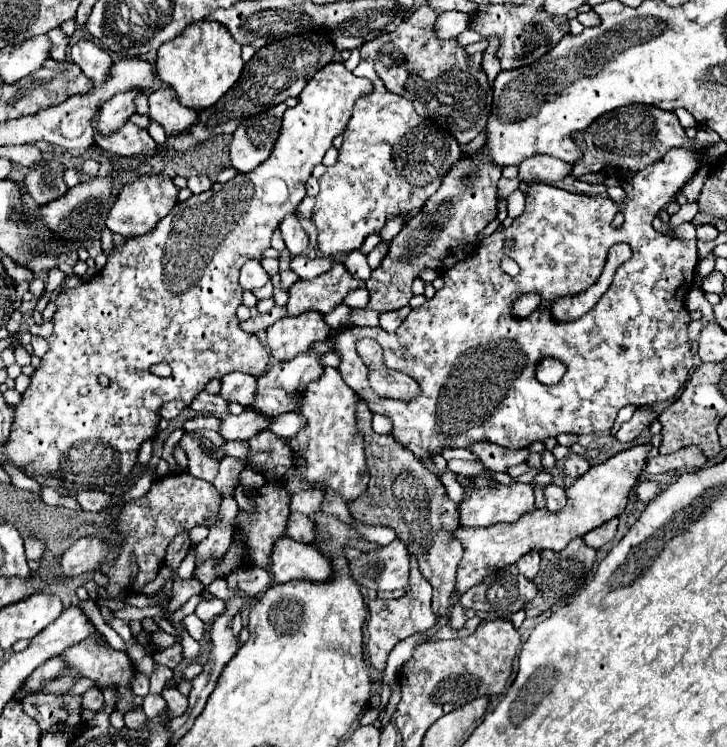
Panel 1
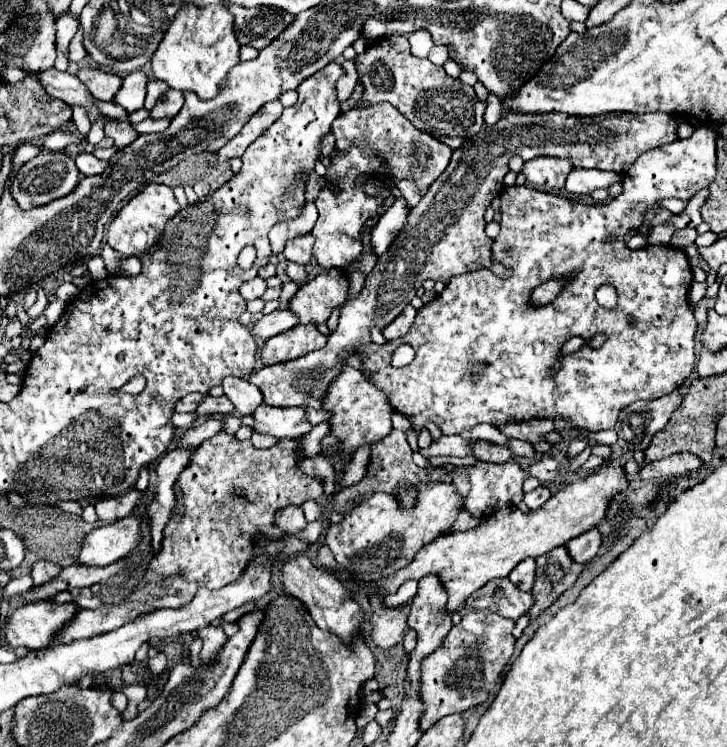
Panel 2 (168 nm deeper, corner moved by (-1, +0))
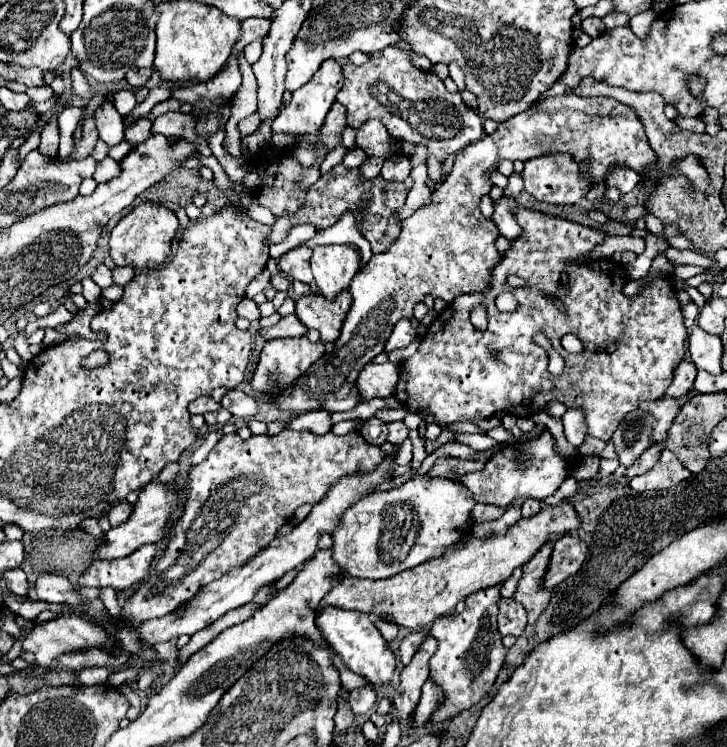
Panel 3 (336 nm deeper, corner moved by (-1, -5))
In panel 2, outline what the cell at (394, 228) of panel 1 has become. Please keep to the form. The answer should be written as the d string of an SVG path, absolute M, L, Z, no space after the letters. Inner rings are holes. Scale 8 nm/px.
M398 180L398 190L400 190L402 196L408 200L408 206L410 206L410 208L414 208L414 206L420 202L420 198L422 198L422 192L420 192L420 188L416 186L414 180Z

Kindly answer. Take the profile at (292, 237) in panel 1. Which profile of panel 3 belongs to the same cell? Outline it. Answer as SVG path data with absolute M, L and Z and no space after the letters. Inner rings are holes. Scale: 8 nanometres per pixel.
M302 245L296 247L288 253L284 253L278 259L278 267L286 271L286 277L292 281L302 281L302 283L312 283L312 271L310 271L310 253L312 249Z

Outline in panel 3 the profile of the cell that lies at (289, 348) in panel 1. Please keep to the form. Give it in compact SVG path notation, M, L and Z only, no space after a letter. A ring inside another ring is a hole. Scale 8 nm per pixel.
M306 335L296 337L296 339L274 339L266 341L262 353L260 353L260 363L256 367L254 379L252 379L252 389L256 395L266 395L266 391L276 391L282 393L290 383L294 383L296 377L300 377L320 355L324 353L324 343L312 343Z

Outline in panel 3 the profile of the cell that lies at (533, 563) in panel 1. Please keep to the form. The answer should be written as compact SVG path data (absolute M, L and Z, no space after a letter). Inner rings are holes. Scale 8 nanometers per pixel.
M514 569L512 577L508 577L506 583L502 583L500 595L502 595L502 597L514 597L514 593L516 593L516 585L518 585L520 577L522 577L522 569Z

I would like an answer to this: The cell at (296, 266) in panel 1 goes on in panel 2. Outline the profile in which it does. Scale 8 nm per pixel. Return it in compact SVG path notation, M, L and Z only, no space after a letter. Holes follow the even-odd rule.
M288 262L286 274L288 274L288 278L290 278L292 282L296 282L296 284L304 284L304 282L306 282L306 270L304 270L304 266L300 266L300 264Z

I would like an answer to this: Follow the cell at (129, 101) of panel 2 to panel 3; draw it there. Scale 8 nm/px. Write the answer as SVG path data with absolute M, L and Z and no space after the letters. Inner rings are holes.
M148 67L148 69L130 69L130 73L126 73L126 81L132 87L144 87L152 73L154 73L154 67Z

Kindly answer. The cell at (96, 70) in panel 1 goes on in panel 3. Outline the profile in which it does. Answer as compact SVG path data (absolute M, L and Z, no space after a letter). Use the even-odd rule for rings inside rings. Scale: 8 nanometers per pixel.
M104 97L104 101L98 105L98 109L94 111L94 121L100 139L108 145L116 145L124 139L124 119L116 111L114 101L110 97Z

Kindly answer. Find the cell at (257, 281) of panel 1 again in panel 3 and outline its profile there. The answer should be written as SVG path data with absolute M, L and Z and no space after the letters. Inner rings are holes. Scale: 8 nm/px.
M242 299L240 301L240 305L238 305L238 315L240 317L246 317L246 319L250 319L250 321L254 321L254 319L258 319L260 317L260 311L258 311L258 305L252 301L252 299Z

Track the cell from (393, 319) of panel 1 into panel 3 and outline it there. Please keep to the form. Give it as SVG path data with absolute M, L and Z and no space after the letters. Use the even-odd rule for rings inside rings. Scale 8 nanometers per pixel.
M402 319L398 321L398 325L394 327L390 339L386 341L386 351L394 351L394 349L402 349L406 345L410 345L410 341L416 337L416 331L410 325L410 319Z

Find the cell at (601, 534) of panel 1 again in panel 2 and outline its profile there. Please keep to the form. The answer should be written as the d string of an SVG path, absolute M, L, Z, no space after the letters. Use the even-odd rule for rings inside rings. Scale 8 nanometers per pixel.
M592 528L590 532L584 532L582 536L574 538L574 540L568 540L566 542L566 550L570 552L570 558L578 564L586 564L588 560L592 560L598 552L602 544L602 536L596 528Z

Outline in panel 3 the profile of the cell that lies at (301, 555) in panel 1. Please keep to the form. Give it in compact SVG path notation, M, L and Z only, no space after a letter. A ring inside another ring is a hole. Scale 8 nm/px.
M324 607L316 615L316 627L328 641L328 645L340 655L344 665L352 669L354 673L366 677L370 685L386 685L392 679L394 667L396 667L396 657L388 649L384 637L376 629L374 621L366 613L356 613L356 611L346 611L338 607Z

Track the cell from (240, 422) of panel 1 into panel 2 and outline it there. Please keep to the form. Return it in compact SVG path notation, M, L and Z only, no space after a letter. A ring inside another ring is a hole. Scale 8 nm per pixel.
M262 404L254 412L254 430L270 434L276 438L298 438L312 430L312 424L306 418L306 408L270 408Z

